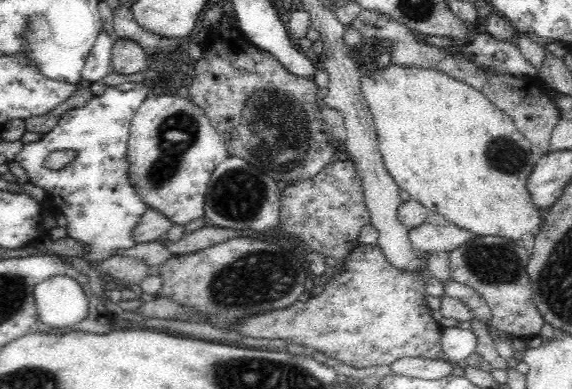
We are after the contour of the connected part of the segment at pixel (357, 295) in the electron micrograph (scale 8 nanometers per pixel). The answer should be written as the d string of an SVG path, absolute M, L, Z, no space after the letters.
M358 244L348 256L341 272L329 277L325 289L306 302L295 301L287 308L261 313L242 320L236 331L251 338L283 339L288 344L301 344L315 348L325 356L331 356L353 368L390 366L405 357L443 359L441 353L441 330L445 323L435 321L425 303L425 287L421 275L405 273L393 267L381 253L379 245Z

